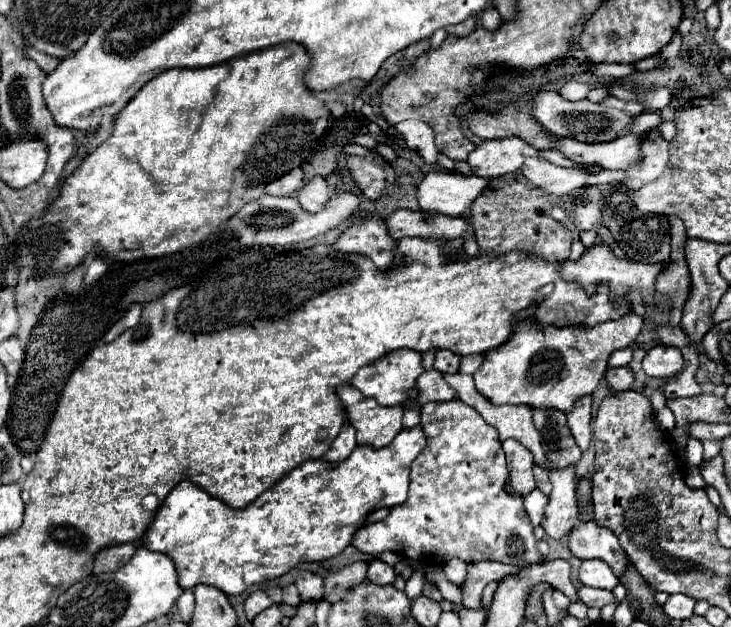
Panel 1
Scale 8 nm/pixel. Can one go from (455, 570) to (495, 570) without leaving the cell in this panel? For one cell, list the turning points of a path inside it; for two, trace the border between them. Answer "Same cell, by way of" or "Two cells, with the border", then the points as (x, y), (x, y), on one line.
Two cells, with the border (460, 585), (465, 581), (468, 563)

